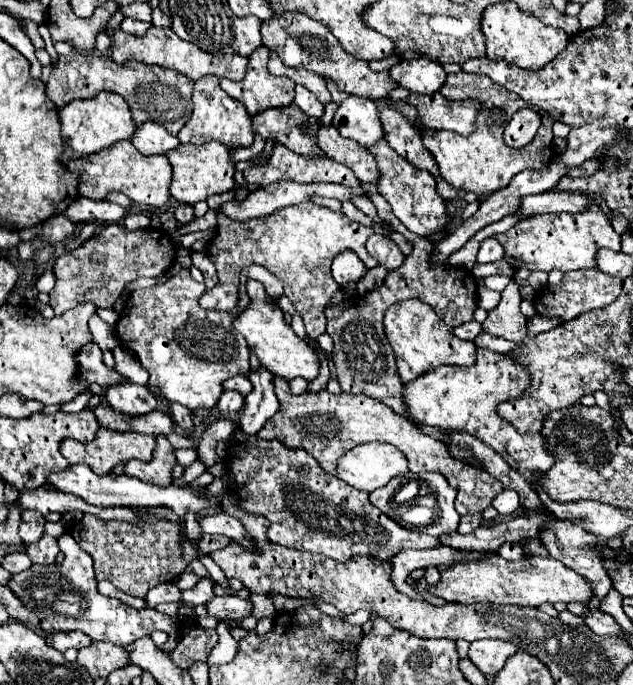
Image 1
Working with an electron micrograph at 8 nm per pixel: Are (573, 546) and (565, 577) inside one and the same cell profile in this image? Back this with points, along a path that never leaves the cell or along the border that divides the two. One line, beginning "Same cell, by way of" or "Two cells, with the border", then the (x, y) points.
Two cells, with the border (550, 557), (572, 568), (577, 574), (580, 574), (591, 583), (593, 599), (588, 605)

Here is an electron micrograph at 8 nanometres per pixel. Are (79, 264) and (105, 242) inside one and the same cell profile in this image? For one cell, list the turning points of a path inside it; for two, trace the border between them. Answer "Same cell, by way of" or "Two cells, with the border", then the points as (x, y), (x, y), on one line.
Same cell, by way of (90, 248)

